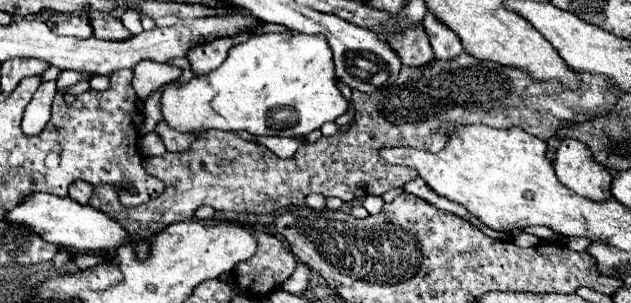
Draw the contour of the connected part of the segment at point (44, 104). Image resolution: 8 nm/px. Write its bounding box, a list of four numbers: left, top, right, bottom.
[21,81,57,135]

